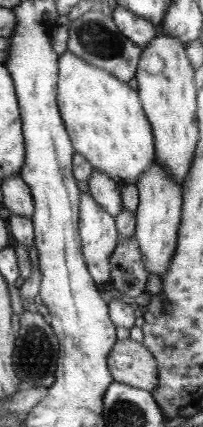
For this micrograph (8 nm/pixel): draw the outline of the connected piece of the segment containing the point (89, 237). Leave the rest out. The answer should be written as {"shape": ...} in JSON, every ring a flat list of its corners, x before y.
{"shape":[[82,193,80,198,80,237,84,241,89,273,97,284,108,284,112,280,112,262,109,259,119,237,116,219,103,207,97,206,89,193]]}

